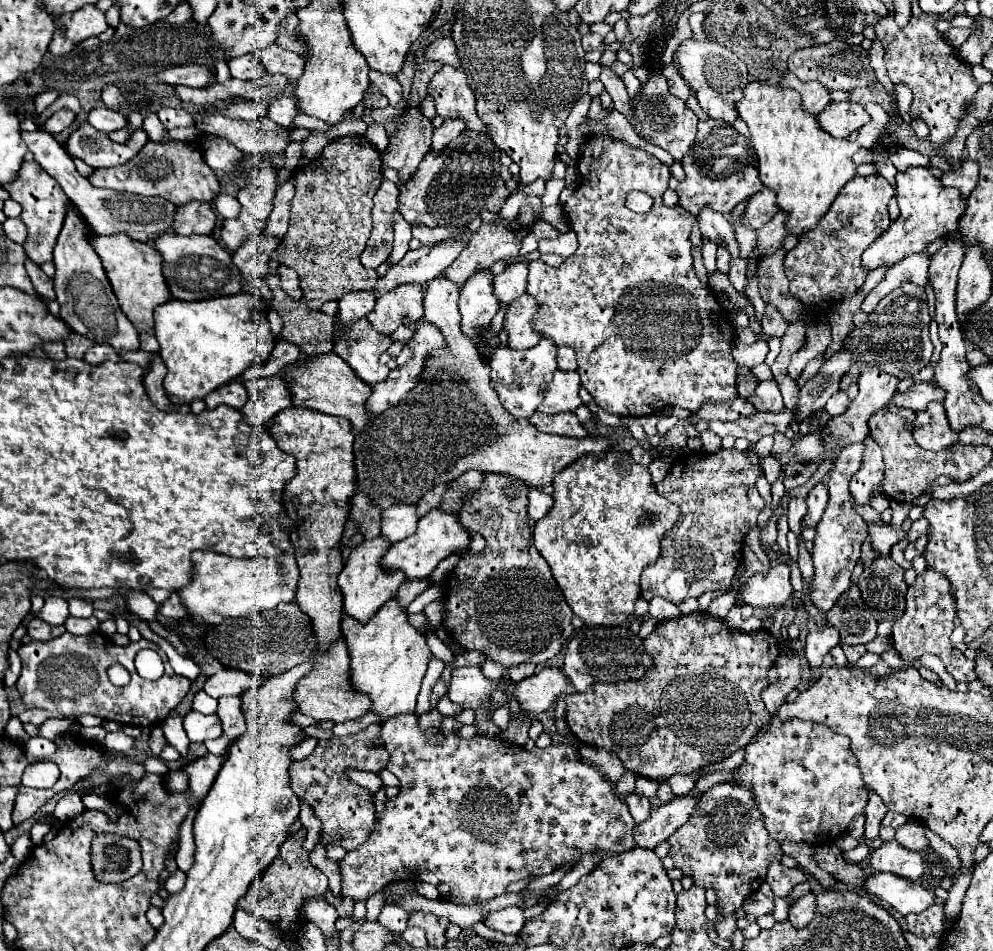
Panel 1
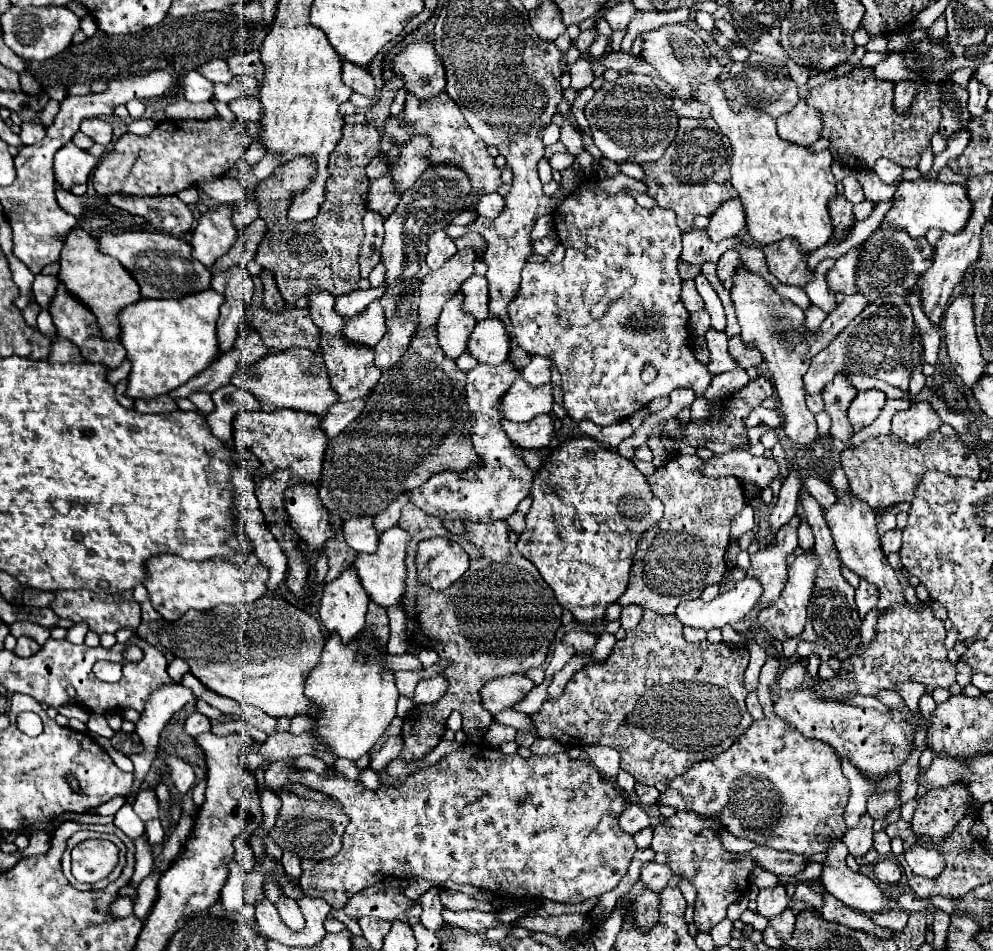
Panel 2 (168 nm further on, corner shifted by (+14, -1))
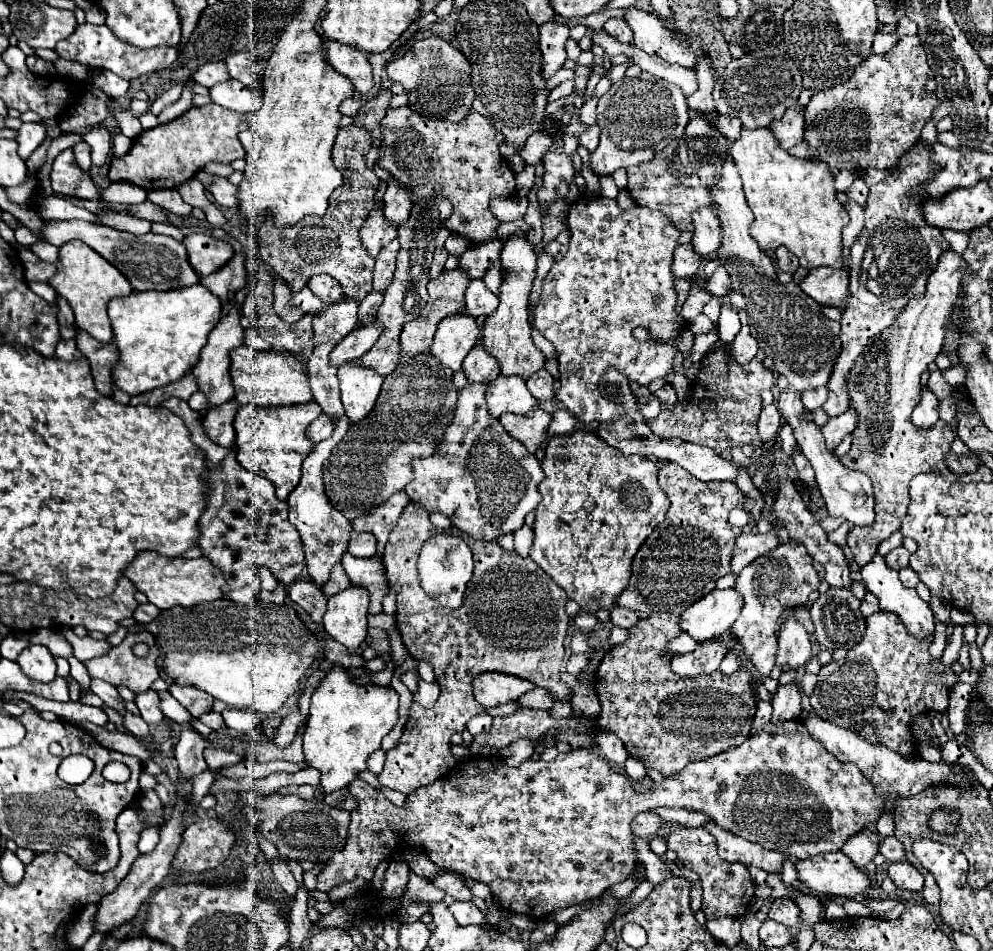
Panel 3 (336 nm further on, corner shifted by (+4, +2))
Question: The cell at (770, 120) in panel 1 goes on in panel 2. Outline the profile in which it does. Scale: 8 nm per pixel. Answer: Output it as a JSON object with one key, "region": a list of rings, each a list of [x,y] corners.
{"region":[[[700,84],[694,90],[696,100],[712,108],[712,118],[730,138],[734,150],[730,180],[746,206],[746,228],[750,238],[762,246],[786,236],[796,238],[804,252],[824,246],[832,234],[828,200],[836,196],[832,152],[814,152],[808,146],[782,140],[776,130],[776,120],[762,110],[744,106],[740,112],[734,112],[730,106],[732,102],[718,84]]]}

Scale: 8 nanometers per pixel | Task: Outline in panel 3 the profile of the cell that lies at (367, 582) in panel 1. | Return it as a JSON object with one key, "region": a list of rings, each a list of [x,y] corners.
{"region":[[[348,587],[328,599],[328,611],[324,613],[324,629],[350,653],[356,653],[360,643],[366,639],[366,605],[366,589],[354,587]]]}

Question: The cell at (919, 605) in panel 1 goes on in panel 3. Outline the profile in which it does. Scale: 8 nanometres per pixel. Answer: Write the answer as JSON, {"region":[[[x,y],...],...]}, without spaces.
{"region":[[[880,611],[870,615],[860,643],[848,649],[844,659],[830,661],[820,669],[816,689],[810,697],[812,711],[844,729],[858,729],[870,723],[882,745],[906,759],[916,759],[916,739],[910,729],[912,719],[922,711],[946,709],[948,693],[958,683],[958,675],[950,667],[930,657],[930,643],[914,641],[892,613]]]}

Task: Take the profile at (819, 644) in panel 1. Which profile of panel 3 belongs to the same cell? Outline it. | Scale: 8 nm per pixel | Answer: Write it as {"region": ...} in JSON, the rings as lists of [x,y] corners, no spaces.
{"region":[[[796,683],[790,685],[780,685],[778,691],[772,697],[772,723],[784,723],[792,721],[802,713],[800,705],[800,689]]]}

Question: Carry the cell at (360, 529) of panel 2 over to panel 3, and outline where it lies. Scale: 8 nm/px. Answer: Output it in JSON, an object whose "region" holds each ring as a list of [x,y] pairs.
{"region":[[[350,533],[350,543],[348,543],[348,553],[354,557],[374,557],[376,555],[376,541],[372,533]]]}

